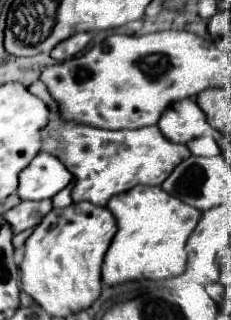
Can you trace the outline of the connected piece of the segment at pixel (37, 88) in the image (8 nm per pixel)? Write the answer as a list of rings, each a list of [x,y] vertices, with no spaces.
[[[34,82],[28,90],[38,96],[50,110],[50,122],[42,132],[42,150],[60,158],[60,162],[74,176],[72,202],[90,202],[94,206],[106,206],[106,202],[120,192],[126,192],[138,184],[158,186],[162,184],[174,166],[190,158],[190,150],[184,144],[172,144],[162,136],[158,126],[146,126],[138,130],[102,130],[80,122],[64,122],[58,102],[50,96],[44,82]]]

